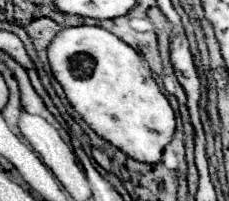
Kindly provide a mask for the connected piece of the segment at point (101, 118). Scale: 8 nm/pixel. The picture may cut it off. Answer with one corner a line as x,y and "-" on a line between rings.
80,25
80,27
62,29
54,37
48,49
48,61
70,105
102,139
106,139
108,143
112,143
114,147
118,147
120,151
124,151
128,157
136,161
158,163
162,159
164,147
172,141
176,129
176,115
170,101
154,81
148,63
140,57
140,53
134,47
126,45
120,37
116,37
114,33
102,27

